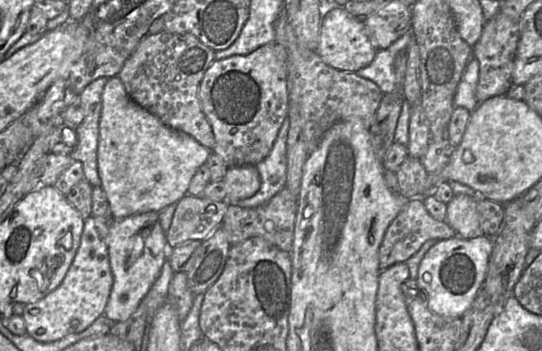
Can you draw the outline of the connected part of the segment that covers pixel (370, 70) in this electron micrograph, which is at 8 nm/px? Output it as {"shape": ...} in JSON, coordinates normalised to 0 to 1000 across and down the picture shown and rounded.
{"shape":[[[760,88],[749,91],[712,140],[697,140],[688,174],[655,205],[661,217],[688,231],[707,268],[736,259],[727,197],[732,151],[751,142],[762,117]]]}

